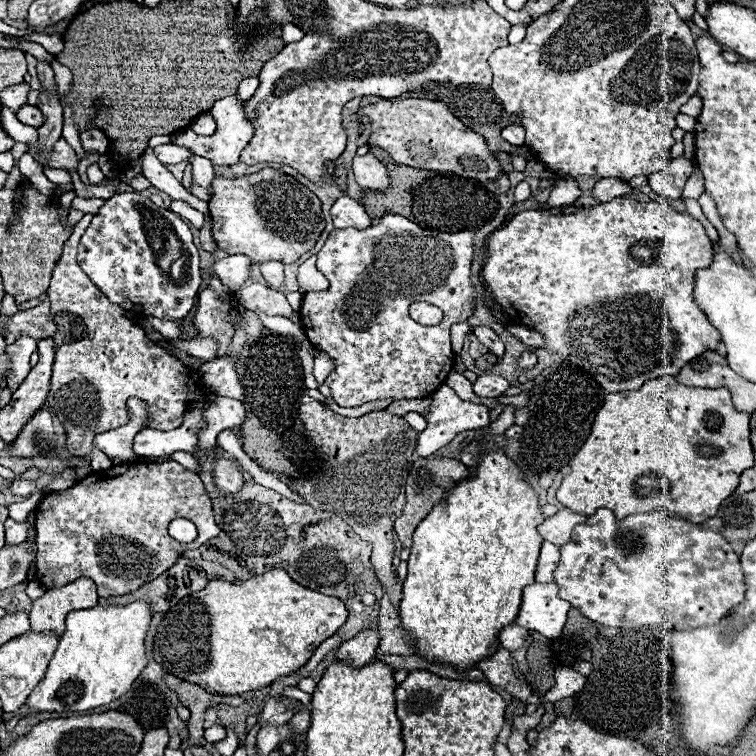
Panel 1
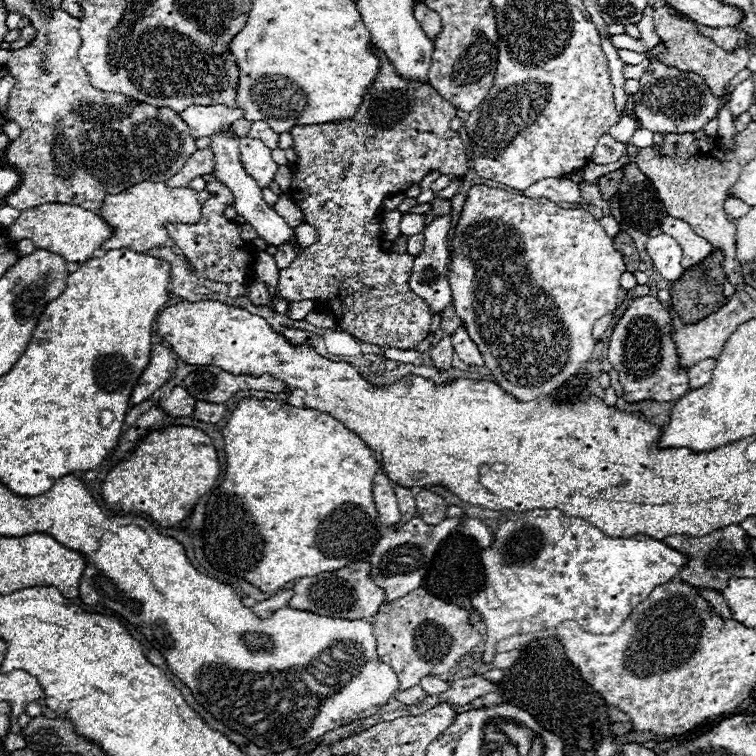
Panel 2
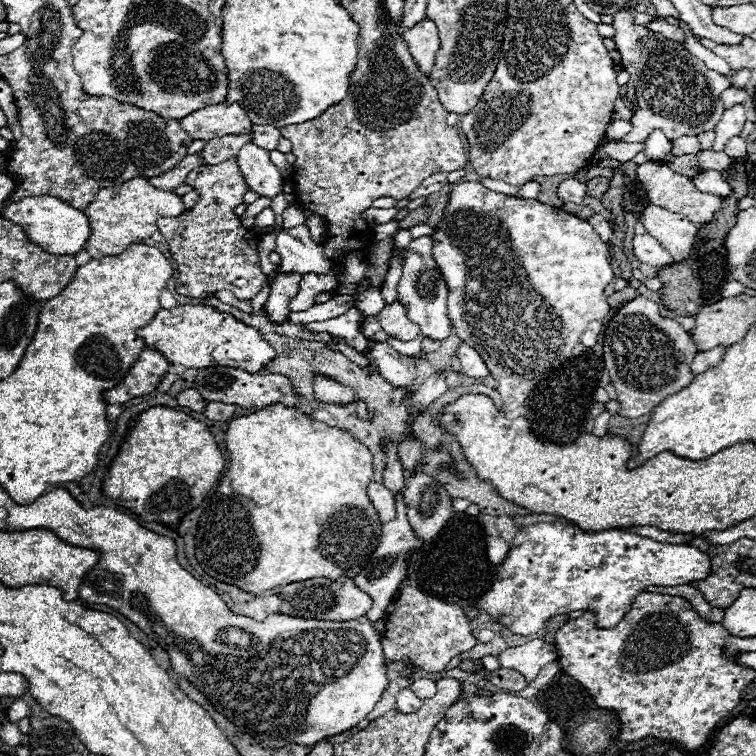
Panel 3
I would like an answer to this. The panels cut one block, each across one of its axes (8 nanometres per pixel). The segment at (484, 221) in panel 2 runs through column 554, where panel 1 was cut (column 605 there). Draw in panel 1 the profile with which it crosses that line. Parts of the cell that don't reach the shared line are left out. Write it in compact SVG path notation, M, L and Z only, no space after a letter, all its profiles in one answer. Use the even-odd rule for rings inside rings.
M614 198L606 204L596 204L590 208L550 208L550 210L526 210L516 214L504 228L496 230L488 240L488 258L484 262L482 278L488 286L488 292L492 294L492 300L506 312L512 324L524 324L532 330L540 332L546 338L546 350L562 354L566 360L582 366L588 370L594 380L606 390L606 392L626 392L640 388L646 380L662 378L662 376L676 376L690 360L696 356L716 350L720 344L720 332L710 324L704 310L694 300L694 286L696 286L696 272L702 268L708 268L712 264L712 244L704 232L704 226L694 220L692 216L674 210L670 204L662 202L638 202L628 198Z

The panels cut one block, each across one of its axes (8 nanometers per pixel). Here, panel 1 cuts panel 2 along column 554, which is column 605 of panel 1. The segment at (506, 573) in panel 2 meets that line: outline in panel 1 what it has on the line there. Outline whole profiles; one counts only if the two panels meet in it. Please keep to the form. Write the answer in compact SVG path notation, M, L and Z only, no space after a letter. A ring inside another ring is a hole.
M604 508L588 516L584 524L578 524L572 540L560 546L554 582L558 584L558 596L562 600L606 628L662 626L664 630L688 630L716 624L744 600L746 592L740 560L722 534L692 526L666 512L632 514L618 520Z

